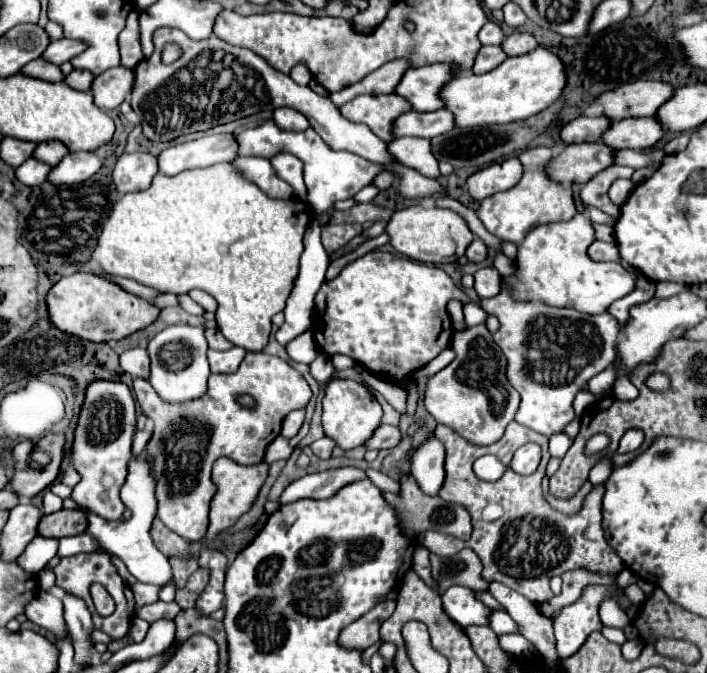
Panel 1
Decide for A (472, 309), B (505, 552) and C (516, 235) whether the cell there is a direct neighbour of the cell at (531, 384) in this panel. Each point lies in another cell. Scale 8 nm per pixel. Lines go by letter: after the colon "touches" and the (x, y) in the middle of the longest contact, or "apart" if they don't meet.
A: touches (482, 308)
B: touches (531, 429)
C: apart

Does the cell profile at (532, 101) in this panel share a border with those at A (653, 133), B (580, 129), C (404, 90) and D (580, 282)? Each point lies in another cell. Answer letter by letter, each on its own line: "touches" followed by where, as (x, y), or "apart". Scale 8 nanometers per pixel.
A: apart
B: apart
C: touches (441, 87)
D: apart

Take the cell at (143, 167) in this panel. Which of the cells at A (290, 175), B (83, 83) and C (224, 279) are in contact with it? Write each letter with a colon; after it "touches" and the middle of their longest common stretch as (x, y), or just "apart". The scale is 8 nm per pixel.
A: apart
B: apart
C: touches (141, 190)

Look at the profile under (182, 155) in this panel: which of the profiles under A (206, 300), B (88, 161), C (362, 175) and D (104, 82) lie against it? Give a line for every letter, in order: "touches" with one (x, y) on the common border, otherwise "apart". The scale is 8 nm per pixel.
A: apart
B: apart
C: touches (236, 144)
D: apart

